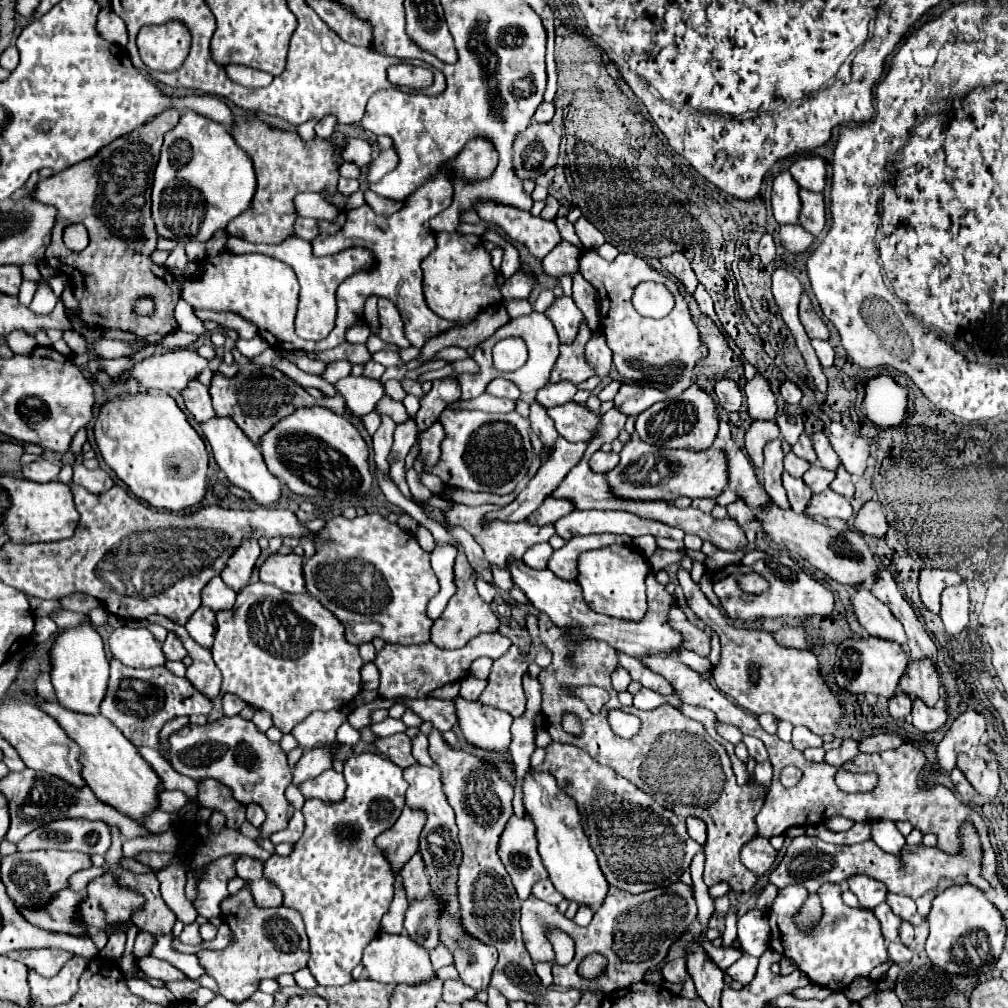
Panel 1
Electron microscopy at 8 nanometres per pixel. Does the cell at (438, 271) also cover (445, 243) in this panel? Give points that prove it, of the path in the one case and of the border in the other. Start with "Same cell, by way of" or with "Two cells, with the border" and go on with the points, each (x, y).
Same cell, by way of (445, 257)

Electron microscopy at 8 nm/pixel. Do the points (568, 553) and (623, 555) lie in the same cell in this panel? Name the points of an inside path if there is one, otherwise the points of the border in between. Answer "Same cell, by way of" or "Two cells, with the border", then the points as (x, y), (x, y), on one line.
Two cells, with the border (575, 581), (575, 579), (577, 578), (577, 559), (582, 552), (591, 549), (606, 547), (609, 545), (614, 545)

